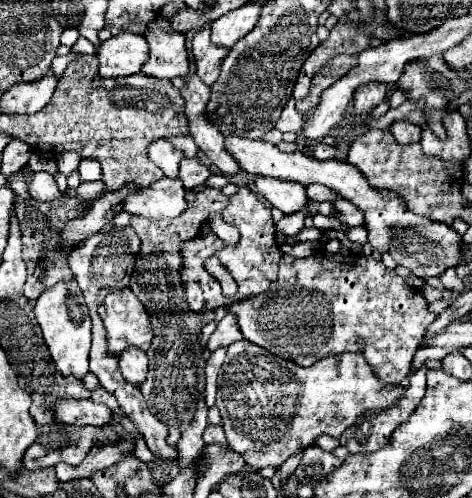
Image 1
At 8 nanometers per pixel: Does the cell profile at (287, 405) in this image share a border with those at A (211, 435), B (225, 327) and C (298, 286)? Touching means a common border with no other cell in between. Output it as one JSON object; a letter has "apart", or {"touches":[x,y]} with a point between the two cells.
{"A":{"touches":[225,435]},"B":{"touches":[234,341]},"C":{"touches":[317,360]}}

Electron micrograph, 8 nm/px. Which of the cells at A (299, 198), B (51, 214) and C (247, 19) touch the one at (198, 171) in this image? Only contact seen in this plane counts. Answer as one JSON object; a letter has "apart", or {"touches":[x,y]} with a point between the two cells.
{"A":"apart","B":"apart","C":"apart"}

